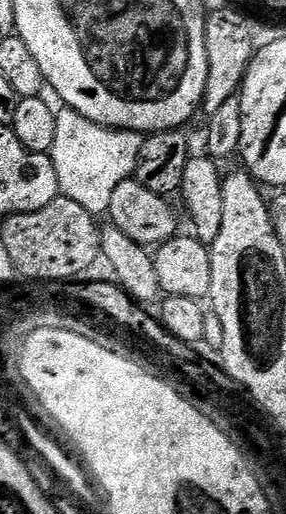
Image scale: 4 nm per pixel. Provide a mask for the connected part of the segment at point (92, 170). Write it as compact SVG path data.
M64 107L56 114L58 132L50 156L54 171L58 175L61 194L81 207L86 207L93 215L107 214L112 200L112 191L123 180L135 174L137 157L141 153L143 136L122 129L108 129L105 125L94 123L78 111Z

